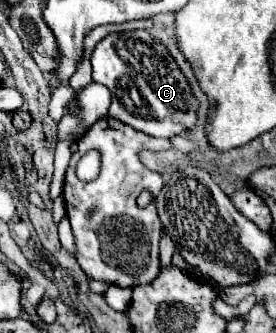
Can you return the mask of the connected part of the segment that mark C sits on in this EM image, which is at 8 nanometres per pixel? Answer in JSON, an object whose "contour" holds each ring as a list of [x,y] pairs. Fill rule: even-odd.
{"contour":[[[132,30],[132,32],[120,32],[120,34],[106,36],[102,42],[96,44],[90,62],[92,62],[92,80],[98,84],[104,84],[112,94],[112,104],[110,104],[108,116],[112,116],[148,136],[154,136],[154,138],[172,138],[172,136],[180,134],[182,130],[188,130],[194,126],[198,102],[192,96],[190,86],[184,80],[184,76],[178,70],[172,56],[146,30]]]}

